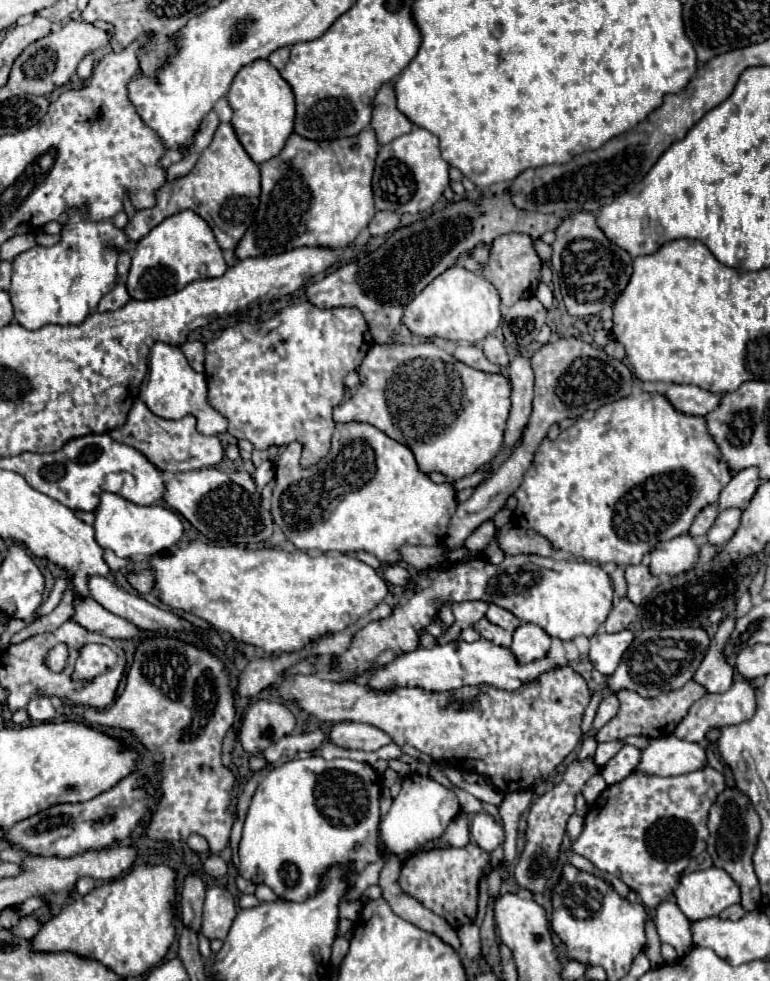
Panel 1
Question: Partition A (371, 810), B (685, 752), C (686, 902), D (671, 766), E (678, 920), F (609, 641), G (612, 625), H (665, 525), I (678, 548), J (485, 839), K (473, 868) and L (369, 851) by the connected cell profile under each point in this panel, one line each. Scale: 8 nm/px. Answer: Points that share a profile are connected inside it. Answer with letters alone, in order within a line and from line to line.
A L
B D
C
E
F
G
H
I
J
K

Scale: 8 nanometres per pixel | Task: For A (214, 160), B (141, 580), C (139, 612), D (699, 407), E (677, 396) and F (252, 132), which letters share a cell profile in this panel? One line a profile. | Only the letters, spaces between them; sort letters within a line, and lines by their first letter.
A
B
C
D E
F

